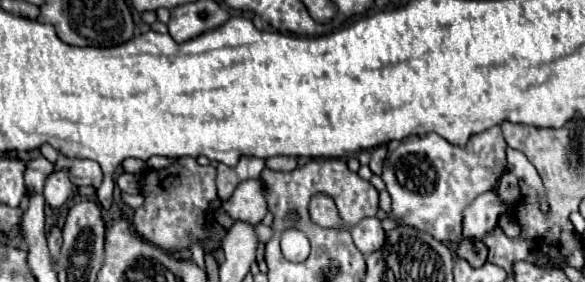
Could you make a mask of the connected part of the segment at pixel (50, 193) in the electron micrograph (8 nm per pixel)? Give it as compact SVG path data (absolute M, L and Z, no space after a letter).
M58 169L46 181L44 199L50 207L60 207L68 201L68 197L72 195L72 189L74 187L72 187L72 181L68 177L68 169Z

